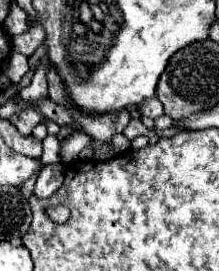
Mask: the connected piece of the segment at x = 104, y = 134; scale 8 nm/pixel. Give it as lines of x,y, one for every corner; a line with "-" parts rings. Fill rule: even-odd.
121,112
117,114
105,114
105,116
81,116
81,114
73,114
73,118
83,126
83,130
87,134
93,136
93,140
97,142
107,142
113,134
123,132
123,128
129,124
131,114
129,112

